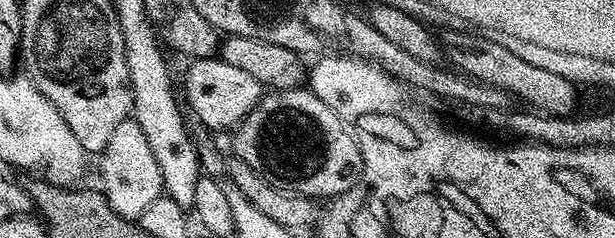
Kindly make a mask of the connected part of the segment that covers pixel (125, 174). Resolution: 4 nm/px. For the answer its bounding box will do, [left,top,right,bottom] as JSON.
[96,117,162,219]

